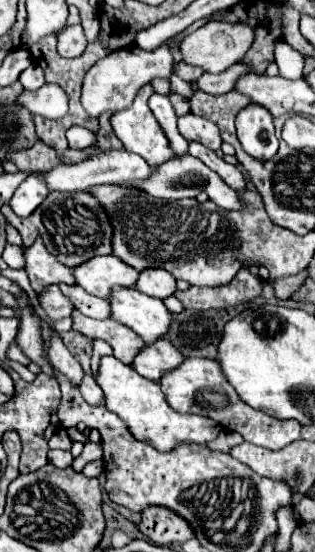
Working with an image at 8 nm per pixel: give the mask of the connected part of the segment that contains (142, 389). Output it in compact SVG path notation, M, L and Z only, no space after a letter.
M114 356L102 358L96 382L106 394L106 408L118 414L124 422L128 422L128 428L134 434L134 438L154 446L160 452L174 450L178 444L206 444L222 432L220 422L214 422L206 416L188 416L172 410L166 402L164 392L160 390L160 384L146 382L146 378L142 378L132 366L122 364Z

